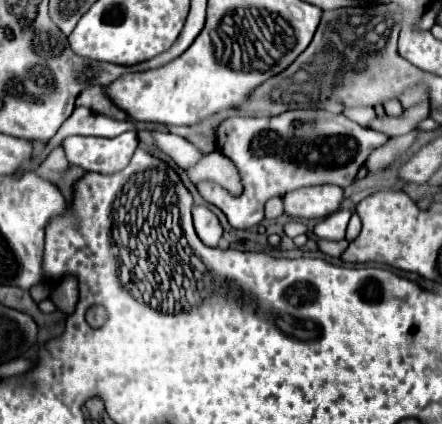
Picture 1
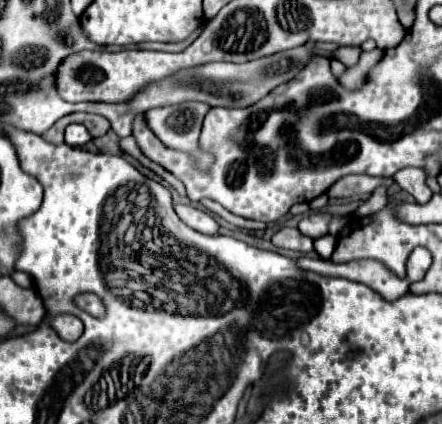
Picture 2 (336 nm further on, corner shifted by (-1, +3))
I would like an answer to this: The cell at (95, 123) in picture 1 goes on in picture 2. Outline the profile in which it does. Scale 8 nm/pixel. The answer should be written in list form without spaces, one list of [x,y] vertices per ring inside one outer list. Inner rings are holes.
[[[67,125],[65,127],[65,143],[73,147],[81,147],[87,141],[91,141],[91,135],[87,135],[87,129],[83,125]]]

